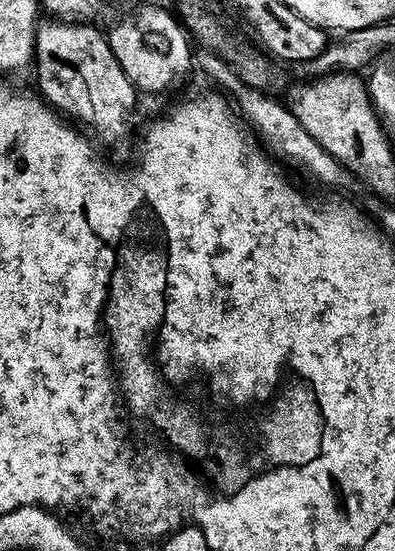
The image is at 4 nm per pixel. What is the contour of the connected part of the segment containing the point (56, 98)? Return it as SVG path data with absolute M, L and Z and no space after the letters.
M45 17L38 22L33 46L36 90L54 111L82 128L90 127L92 138L98 144L121 147L129 139L129 118L133 115L139 92L127 73L119 69L119 61L115 61L115 53L111 53L106 32L93 26L97 25L56 17Z

